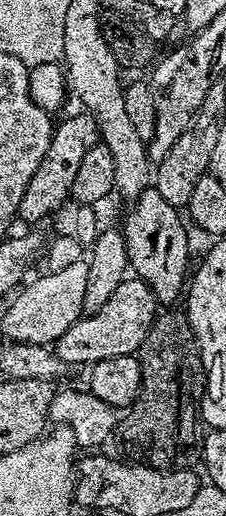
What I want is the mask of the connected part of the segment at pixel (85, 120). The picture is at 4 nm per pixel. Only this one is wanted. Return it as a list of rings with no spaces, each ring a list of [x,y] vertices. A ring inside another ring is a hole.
[[[78,111],[78,116],[69,116],[62,124],[58,123],[53,130],[53,137],[47,146],[47,154],[43,154],[43,162],[39,162],[39,170],[31,174],[31,182],[27,182],[27,190],[23,194],[23,202],[19,202],[17,216],[25,219],[29,226],[37,226],[40,220],[51,215],[66,199],[70,199],[75,182],[75,173],[87,155],[91,146],[99,143],[97,119],[88,111]]]

